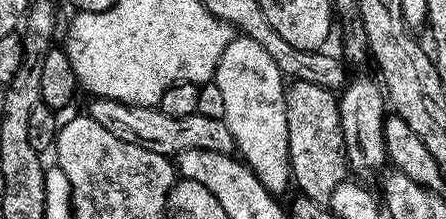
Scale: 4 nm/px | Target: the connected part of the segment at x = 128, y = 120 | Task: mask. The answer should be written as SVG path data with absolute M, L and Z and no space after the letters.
M93 98L90 103L87 116L95 120L95 124L103 124L103 128L119 136L119 140L127 140L127 144L139 144L139 148L166 156L176 156L184 150L206 150L227 155L234 153L233 137L222 119L198 113L176 118L167 116L155 106L128 106L126 102L106 98Z

